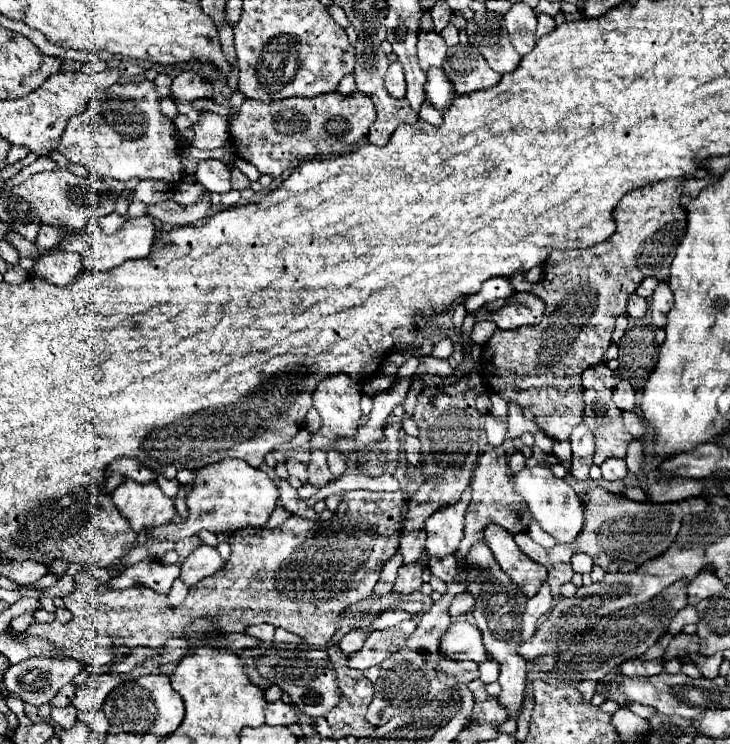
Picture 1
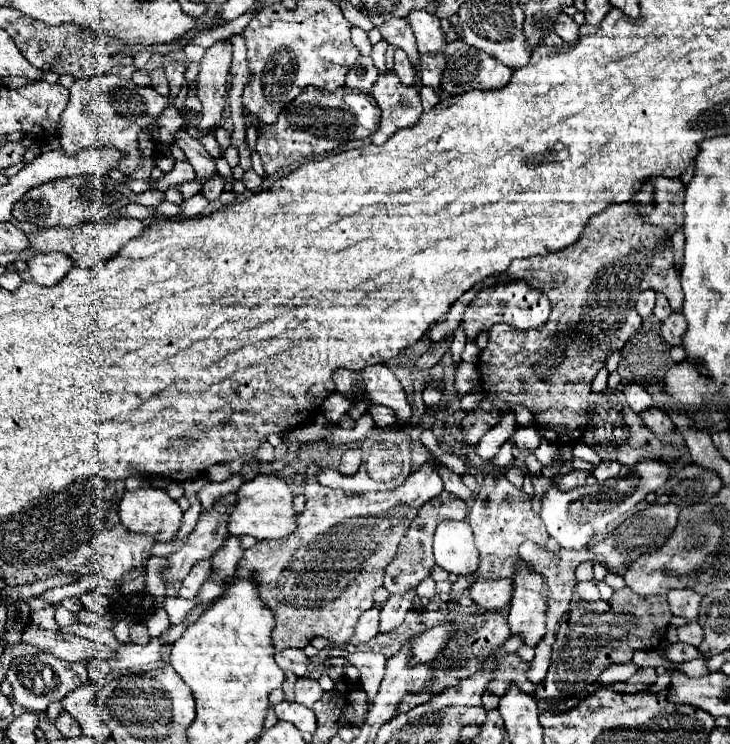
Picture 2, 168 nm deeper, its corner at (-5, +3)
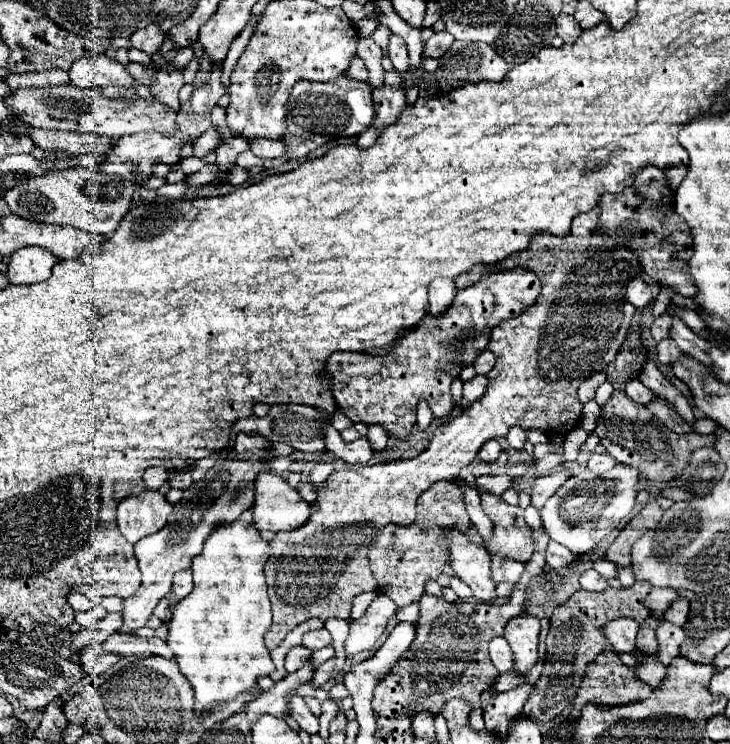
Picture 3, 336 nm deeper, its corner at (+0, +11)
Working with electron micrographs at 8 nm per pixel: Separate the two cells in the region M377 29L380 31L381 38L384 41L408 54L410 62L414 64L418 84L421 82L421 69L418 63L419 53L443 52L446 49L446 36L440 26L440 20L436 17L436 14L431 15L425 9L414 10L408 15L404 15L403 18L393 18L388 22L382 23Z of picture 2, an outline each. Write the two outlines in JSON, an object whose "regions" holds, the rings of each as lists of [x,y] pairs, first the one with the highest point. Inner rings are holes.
{"regions":[[[[422,9],[404,17],[414,32],[419,53],[443,52],[446,49],[446,36],[436,14],[431,15]]],[[[393,18],[388,22],[382,23],[378,28],[382,39],[387,41],[389,45],[393,45],[394,48],[402,49],[408,54],[410,62],[414,64],[417,82],[421,82],[421,69],[418,63],[419,51],[416,44],[416,38],[414,32],[406,18]]]]}

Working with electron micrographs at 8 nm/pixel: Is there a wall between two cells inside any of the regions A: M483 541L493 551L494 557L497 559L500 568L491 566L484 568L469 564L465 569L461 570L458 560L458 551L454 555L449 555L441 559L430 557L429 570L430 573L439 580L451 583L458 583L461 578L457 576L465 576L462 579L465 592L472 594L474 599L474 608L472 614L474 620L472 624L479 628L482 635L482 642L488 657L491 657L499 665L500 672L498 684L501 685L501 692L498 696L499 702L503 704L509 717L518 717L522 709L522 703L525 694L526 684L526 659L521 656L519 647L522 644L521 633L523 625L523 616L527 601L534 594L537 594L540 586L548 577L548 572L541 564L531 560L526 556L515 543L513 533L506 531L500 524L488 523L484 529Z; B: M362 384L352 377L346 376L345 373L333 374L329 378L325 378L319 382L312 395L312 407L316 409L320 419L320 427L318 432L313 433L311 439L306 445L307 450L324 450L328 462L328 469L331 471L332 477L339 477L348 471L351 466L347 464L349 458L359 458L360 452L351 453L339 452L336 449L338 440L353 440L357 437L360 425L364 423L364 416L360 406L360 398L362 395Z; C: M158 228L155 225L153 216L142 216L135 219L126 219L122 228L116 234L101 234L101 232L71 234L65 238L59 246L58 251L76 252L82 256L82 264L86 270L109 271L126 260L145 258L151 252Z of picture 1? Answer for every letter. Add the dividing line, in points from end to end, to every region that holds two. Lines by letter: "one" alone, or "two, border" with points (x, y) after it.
A: two, border (500, 568), (515, 583), (529, 597)
B: one
C: one

